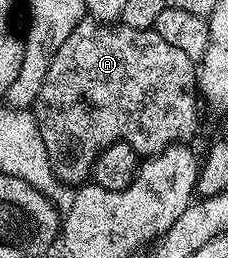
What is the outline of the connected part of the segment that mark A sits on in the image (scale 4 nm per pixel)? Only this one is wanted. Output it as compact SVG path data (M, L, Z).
M83 17L68 33L68 41L56 49L56 57L52 57L52 65L48 65L48 73L44 77L44 85L40 85L40 93L36 97L32 108L34 120L38 123L40 137L44 137L46 152L53 160L55 176L67 185L82 185L90 179L90 169L94 166L96 157L105 147L113 143L127 143L142 157L153 157L158 155L165 147L185 144L198 131L198 103L200 104L200 88L198 85L198 73L195 60L189 59L181 49L176 49L160 37L152 29L145 27L127 27L125 25L111 25L99 23L89 17Z

